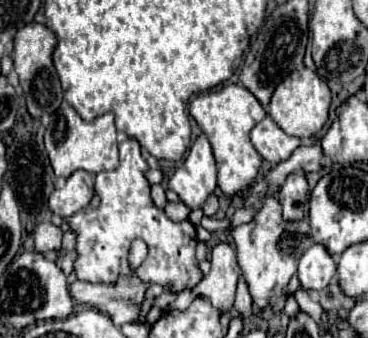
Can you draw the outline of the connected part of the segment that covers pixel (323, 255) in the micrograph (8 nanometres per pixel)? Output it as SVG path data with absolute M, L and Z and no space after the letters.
M313 244L299 260L297 268L301 286L305 290L323 290L337 274L337 264L329 250L321 244Z

